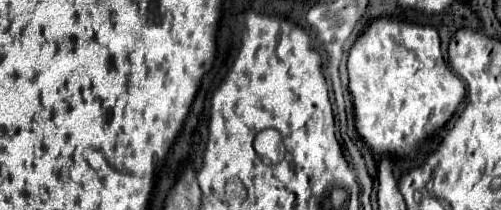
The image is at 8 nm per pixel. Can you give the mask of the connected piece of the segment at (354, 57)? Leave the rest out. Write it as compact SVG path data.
M377 18L363 30L349 50L347 70L349 92L355 104L355 128L375 154L415 156L417 144L421 144L453 116L465 94L463 82L449 66L445 66L437 30L429 26L399 24L395 18Z

